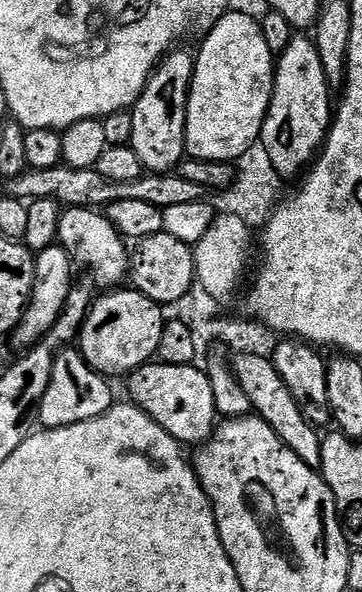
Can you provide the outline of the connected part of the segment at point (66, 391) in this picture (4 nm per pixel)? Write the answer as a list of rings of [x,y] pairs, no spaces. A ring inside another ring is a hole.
[[[62,349],[53,358],[51,369],[51,385],[47,385],[47,393],[43,393],[43,401],[39,408],[39,423],[42,428],[66,427],[79,425],[83,421],[91,421],[107,409],[111,409],[115,402],[113,391],[109,388],[110,380],[106,376],[93,370],[85,363],[80,350]]]

